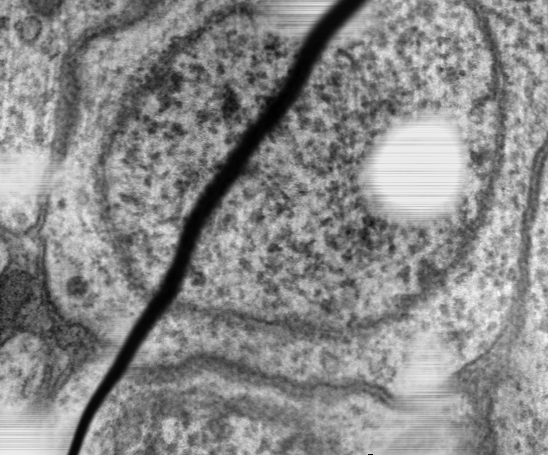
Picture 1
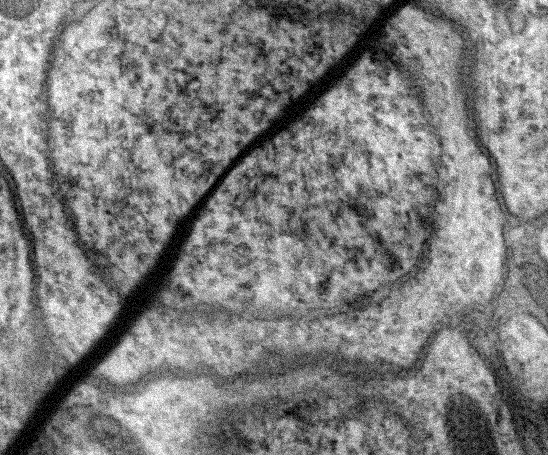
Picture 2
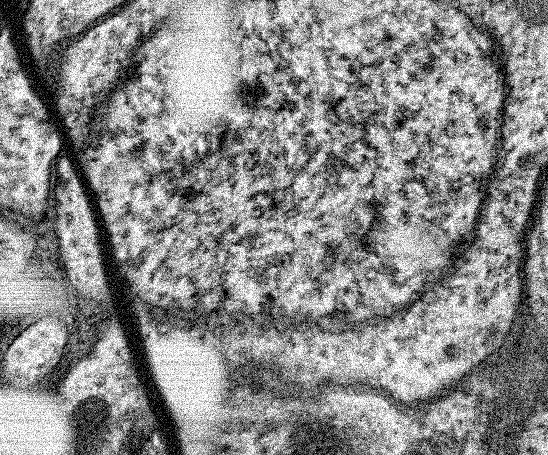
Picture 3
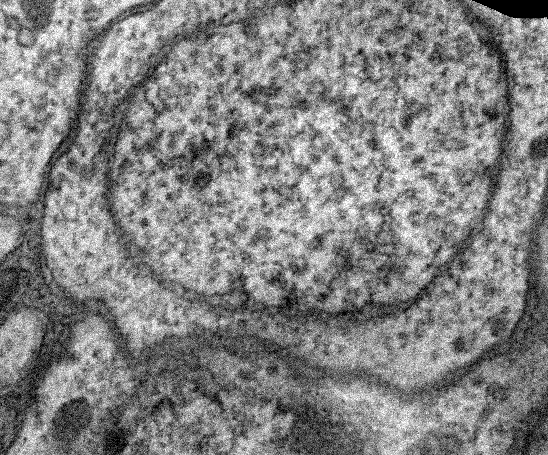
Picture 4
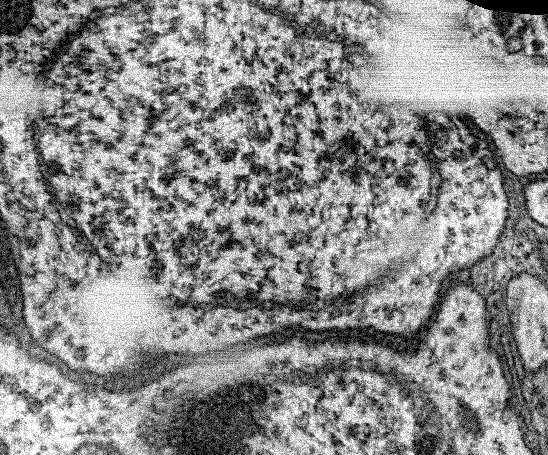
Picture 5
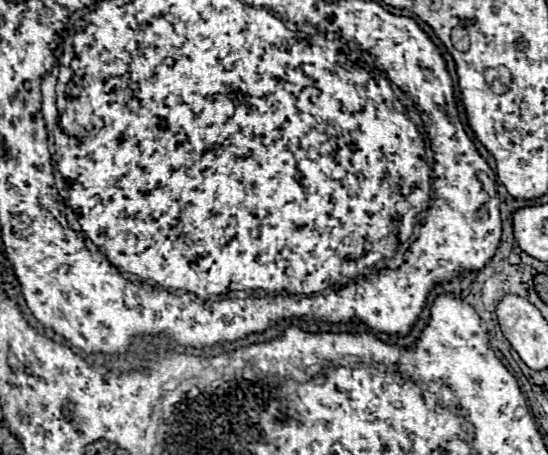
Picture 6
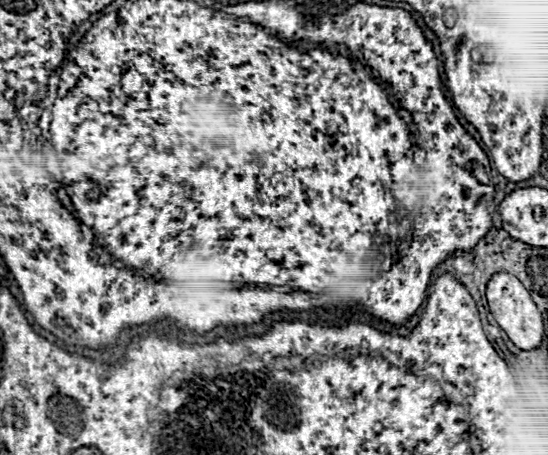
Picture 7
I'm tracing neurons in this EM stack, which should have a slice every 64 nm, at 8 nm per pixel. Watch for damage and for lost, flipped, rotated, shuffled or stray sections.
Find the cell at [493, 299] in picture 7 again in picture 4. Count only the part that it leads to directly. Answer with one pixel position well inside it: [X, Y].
[17, 341]

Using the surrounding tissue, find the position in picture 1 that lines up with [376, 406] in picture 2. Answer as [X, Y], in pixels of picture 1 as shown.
[146, 402]

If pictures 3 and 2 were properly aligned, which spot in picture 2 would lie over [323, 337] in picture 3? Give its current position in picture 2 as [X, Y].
[197, 316]

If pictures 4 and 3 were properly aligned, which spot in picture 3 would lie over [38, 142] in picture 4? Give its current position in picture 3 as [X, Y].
[48, 133]

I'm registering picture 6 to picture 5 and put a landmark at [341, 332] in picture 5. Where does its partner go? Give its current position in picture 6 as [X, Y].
[339, 333]

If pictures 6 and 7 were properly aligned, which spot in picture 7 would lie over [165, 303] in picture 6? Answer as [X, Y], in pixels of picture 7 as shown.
[156, 300]

